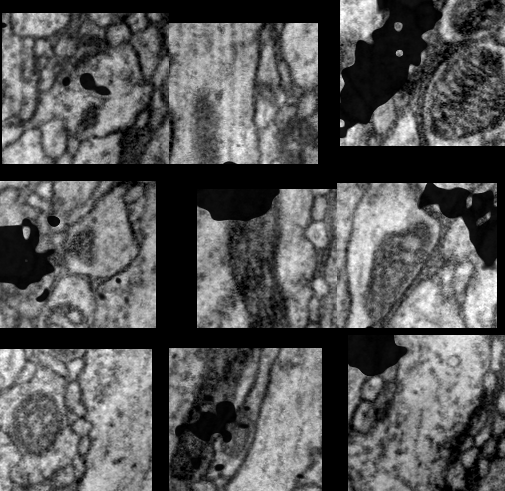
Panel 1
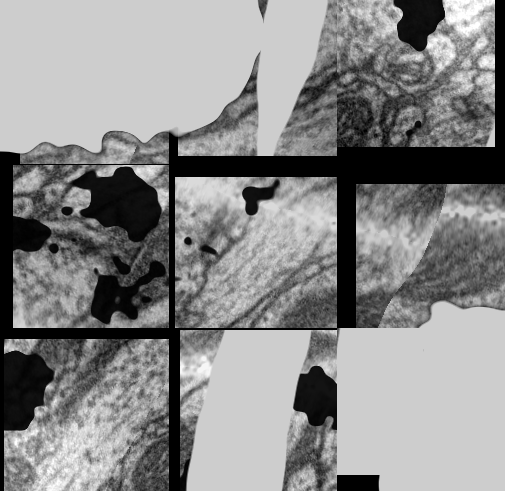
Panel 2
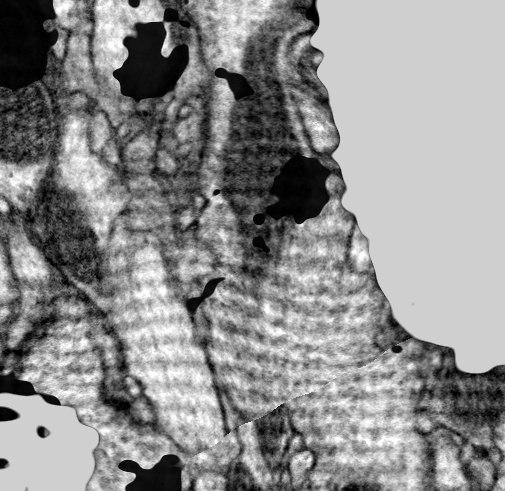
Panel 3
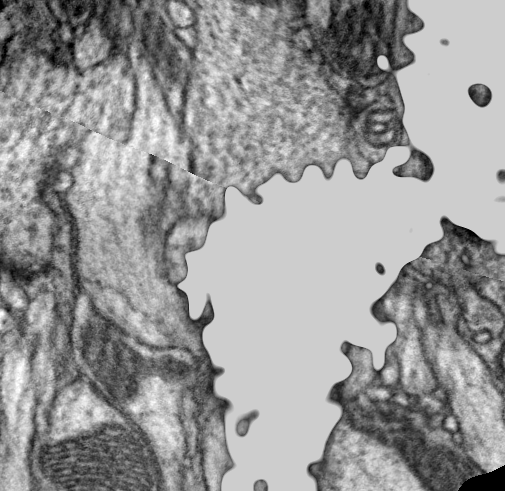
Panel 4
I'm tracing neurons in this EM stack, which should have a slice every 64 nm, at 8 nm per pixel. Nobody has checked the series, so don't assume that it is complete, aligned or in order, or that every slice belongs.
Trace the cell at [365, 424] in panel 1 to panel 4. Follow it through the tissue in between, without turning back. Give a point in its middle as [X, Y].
[68, 157]

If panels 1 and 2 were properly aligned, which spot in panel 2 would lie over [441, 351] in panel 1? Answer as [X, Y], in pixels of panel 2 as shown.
[45, 289]

